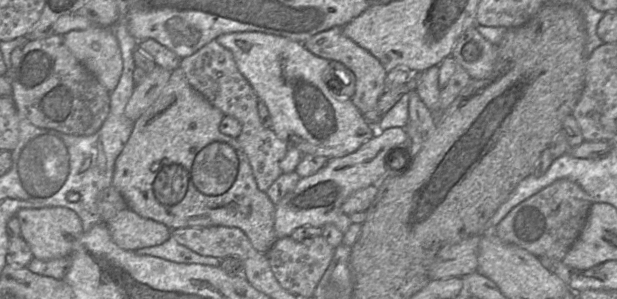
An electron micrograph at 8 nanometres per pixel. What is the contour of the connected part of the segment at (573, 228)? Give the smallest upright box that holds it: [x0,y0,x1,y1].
[492,179,592,261]

